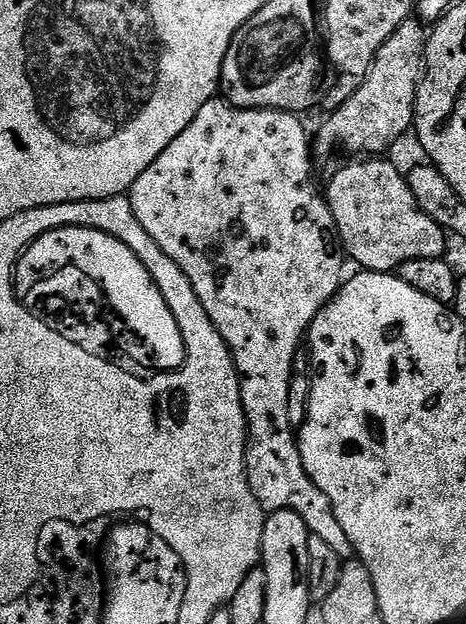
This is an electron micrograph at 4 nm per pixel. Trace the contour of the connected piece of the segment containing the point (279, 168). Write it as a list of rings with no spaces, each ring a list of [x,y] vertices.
[[[215,96],[207,104],[203,104],[195,120],[191,120],[191,124],[187,124],[187,128],[183,128],[183,132],[179,132],[179,136],[175,136],[171,144],[167,144],[167,148],[157,157],[155,164],[151,164],[151,168],[147,168],[147,172],[143,172],[139,180],[135,180],[133,187],[127,191],[127,196],[131,200],[131,208],[135,216],[139,216],[139,224],[143,224],[143,229],[147,231],[147,236],[151,236],[151,240],[155,240],[155,244],[159,244],[159,248],[163,248],[163,252],[167,252],[167,256],[171,256],[171,260],[175,260],[175,264],[183,268],[187,280],[191,280],[191,288],[195,288],[195,296],[199,296],[203,308],[207,308],[207,316],[211,316],[211,324],[215,324],[219,336],[223,336],[231,352],[237,375],[241,378],[241,399],[245,409],[245,419],[249,425],[249,439],[245,441],[245,471],[255,500],[259,500],[261,509],[266,512],[290,510],[298,514],[303,524],[307,524],[309,533],[319,536],[319,540],[328,544],[334,550],[335,556],[339,556],[345,562],[354,557],[351,540],[347,540],[347,532],[343,532],[339,520],[335,520],[331,500],[327,500],[327,496],[319,492],[311,476],[307,476],[297,447],[297,434],[289,427],[287,420],[287,396],[293,363],[298,361],[297,349],[300,346],[302,349],[309,332],[309,325],[313,322],[309,319],[309,314],[305,314],[305,306],[309,306],[309,302],[305,302],[305,266],[309,266],[309,262],[337,262],[337,257],[343,253],[341,237],[337,234],[337,225],[331,208],[319,186],[317,190],[316,184],[313,183],[314,155],[311,153],[311,134],[305,131],[305,126],[301,121],[298,115],[288,114],[285,110],[240,110],[238,106],[232,106],[231,103],[225,101],[224,97]]]

